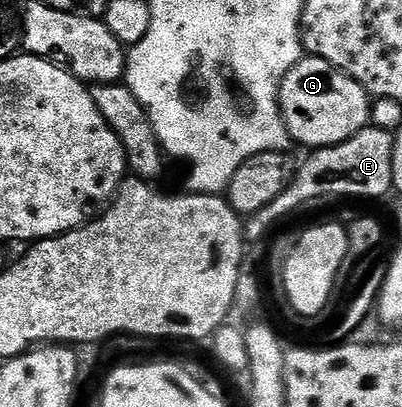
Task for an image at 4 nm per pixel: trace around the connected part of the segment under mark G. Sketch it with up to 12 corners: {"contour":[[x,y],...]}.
{"contour":[[303,57],[281,83],[294,144],[333,147],[370,126],[371,96]]}

